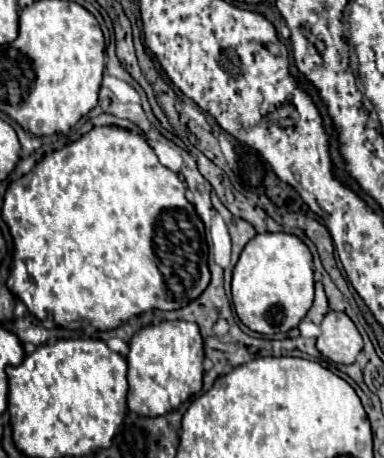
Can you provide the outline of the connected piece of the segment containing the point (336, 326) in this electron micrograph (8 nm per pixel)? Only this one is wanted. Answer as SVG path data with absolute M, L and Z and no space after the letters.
M330 311L320 323L320 337L316 349L334 363L354 363L362 351L362 335L346 313Z

